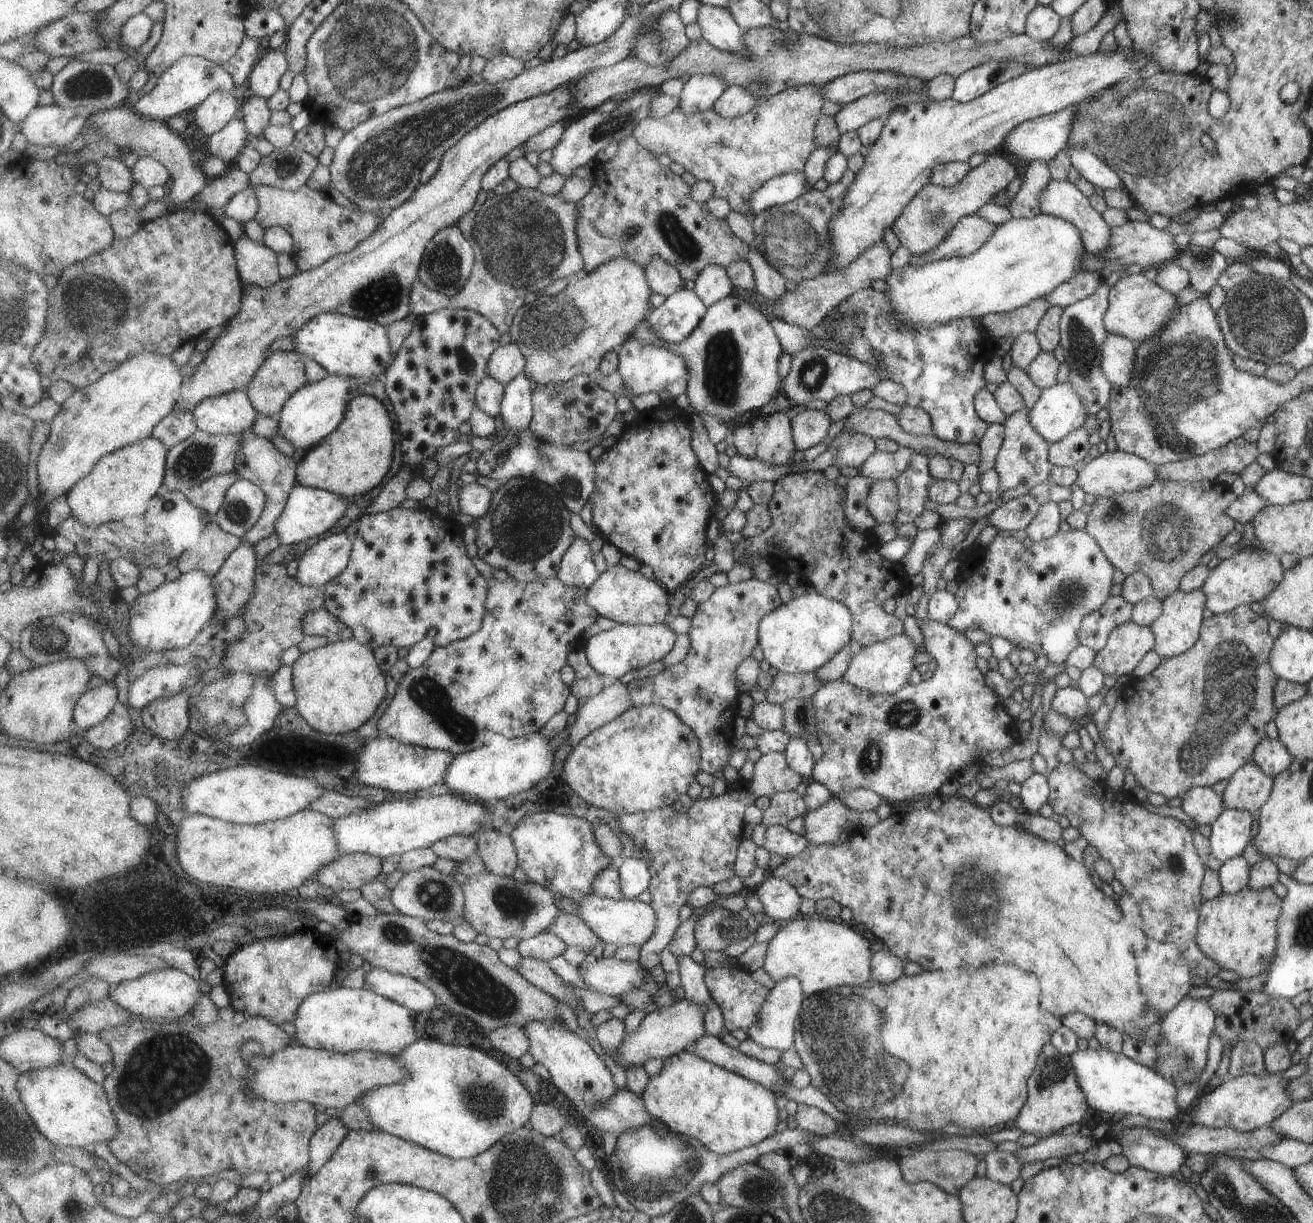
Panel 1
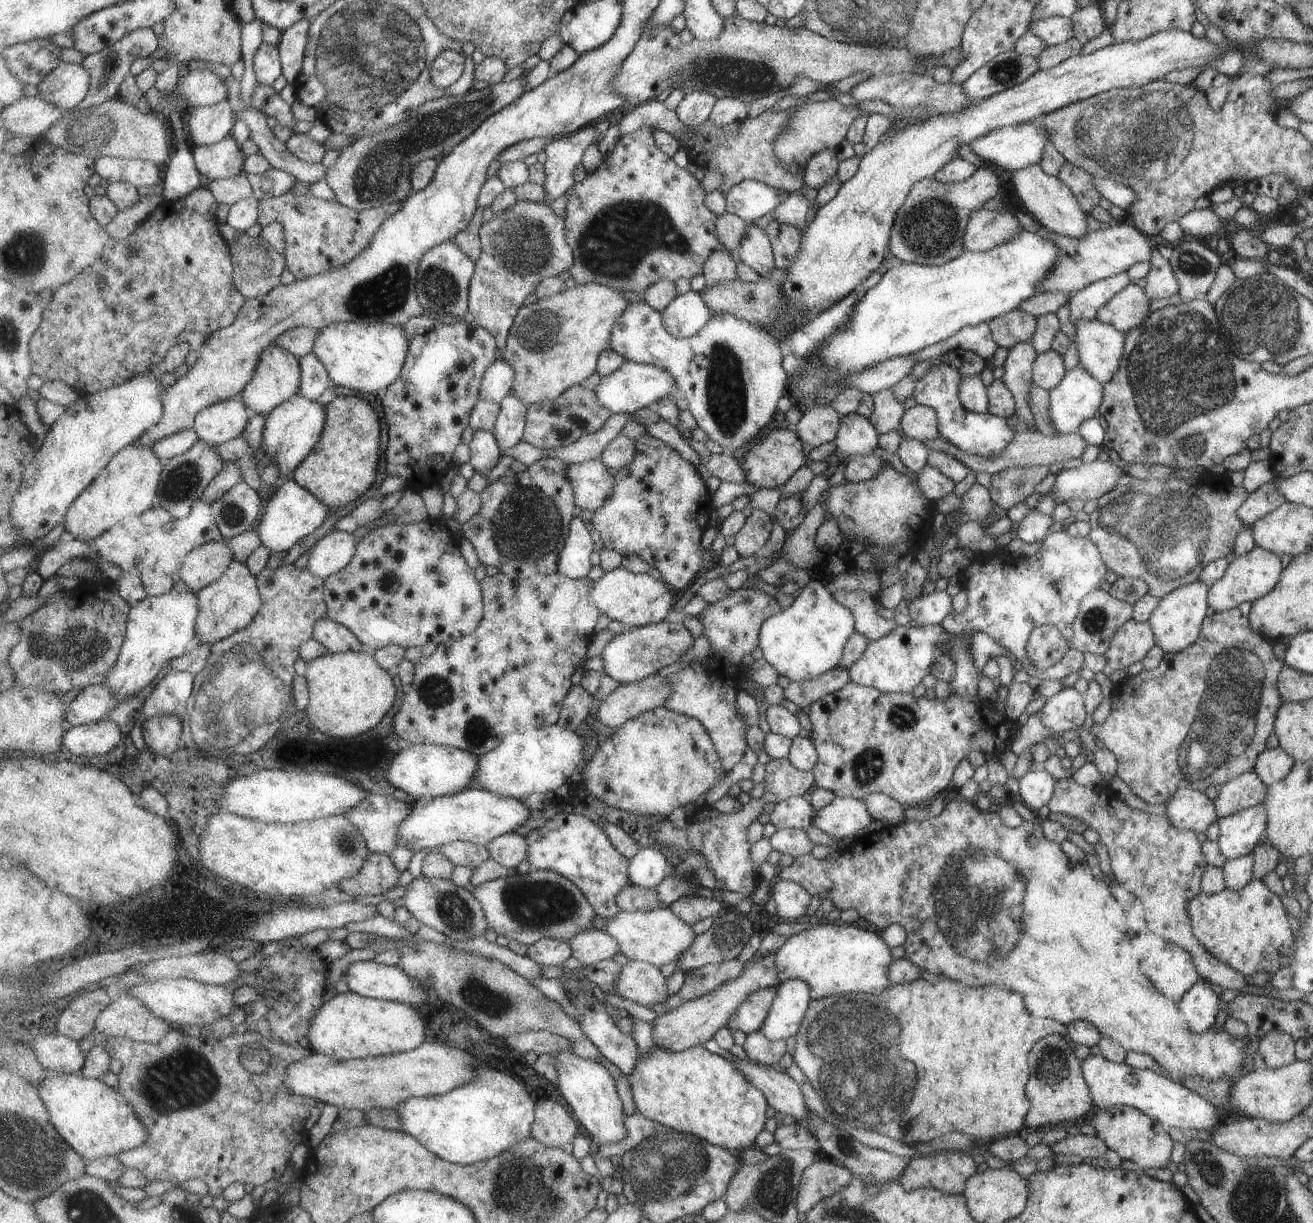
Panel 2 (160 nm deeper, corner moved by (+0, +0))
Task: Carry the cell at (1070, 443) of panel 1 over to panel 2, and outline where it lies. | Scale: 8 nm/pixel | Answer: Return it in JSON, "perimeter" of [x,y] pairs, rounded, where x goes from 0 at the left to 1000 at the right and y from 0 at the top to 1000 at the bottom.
{"perimeter":[[[789,380],[783,382],[770,382],[755,388],[754,398],[752,400],[754,408],[761,415],[768,417],[775,410],[778,410],[787,399],[794,394],[797,383]]]}

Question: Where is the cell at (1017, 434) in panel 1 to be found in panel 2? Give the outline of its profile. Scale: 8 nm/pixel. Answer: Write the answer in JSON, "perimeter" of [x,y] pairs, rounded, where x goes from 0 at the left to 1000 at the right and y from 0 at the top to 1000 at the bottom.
{"perimeter":[[[782,279],[772,281],[768,287],[763,297],[764,306],[762,312],[769,319],[773,328],[773,338],[775,342],[775,350],[789,352],[783,326],[784,316],[787,316],[787,296],[790,291],[788,284]]]}

